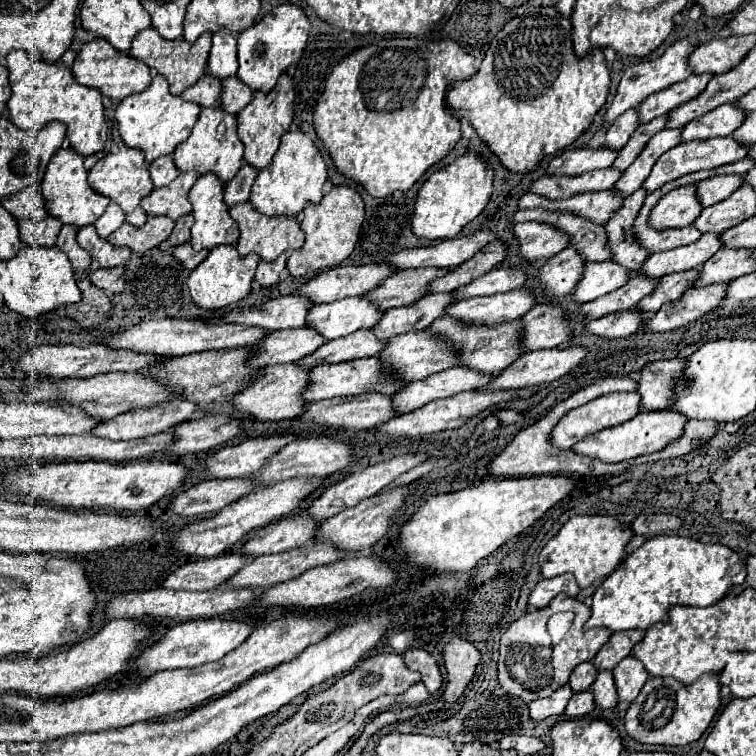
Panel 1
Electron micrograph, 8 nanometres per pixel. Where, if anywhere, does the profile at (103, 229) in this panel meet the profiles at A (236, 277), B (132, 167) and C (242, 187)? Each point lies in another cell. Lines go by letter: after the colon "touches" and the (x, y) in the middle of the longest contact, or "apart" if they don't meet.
A: apart
B: touches (120, 208)
C: apart

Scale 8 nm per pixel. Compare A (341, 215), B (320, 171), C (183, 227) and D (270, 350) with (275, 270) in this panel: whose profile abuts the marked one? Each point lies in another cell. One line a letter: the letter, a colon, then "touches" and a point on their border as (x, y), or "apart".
A: touches (286, 261)
B: apart
C: apart
D: apart

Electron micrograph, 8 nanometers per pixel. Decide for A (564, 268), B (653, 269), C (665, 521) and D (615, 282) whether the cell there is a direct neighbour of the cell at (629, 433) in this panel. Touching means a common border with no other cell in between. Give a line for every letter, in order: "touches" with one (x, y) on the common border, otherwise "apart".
A: apart
B: apart
C: apart
D: apart

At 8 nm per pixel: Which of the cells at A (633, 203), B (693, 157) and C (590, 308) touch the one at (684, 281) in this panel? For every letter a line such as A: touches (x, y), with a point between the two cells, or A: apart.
A: apart
B: apart
C: touches (651, 292)

